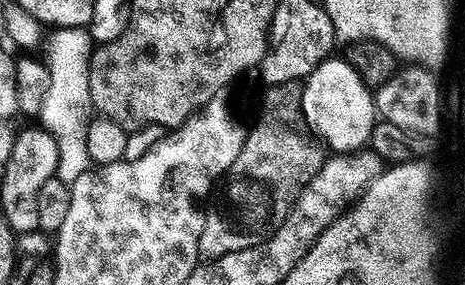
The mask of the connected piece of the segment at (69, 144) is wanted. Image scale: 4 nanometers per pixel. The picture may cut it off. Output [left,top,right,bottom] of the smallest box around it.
[37,27,93,185]

